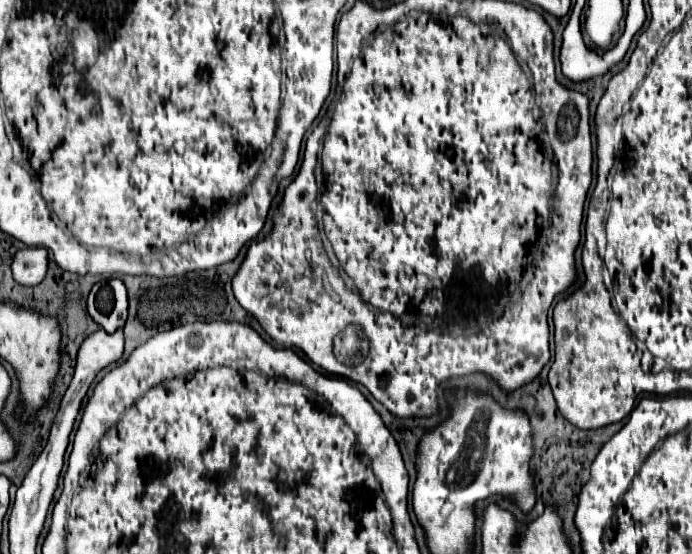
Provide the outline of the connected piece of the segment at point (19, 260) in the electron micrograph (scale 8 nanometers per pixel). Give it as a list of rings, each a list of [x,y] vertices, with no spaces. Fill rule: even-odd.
[[[25,248],[13,258],[13,278],[23,286],[37,286],[43,282],[49,260],[45,248]]]

